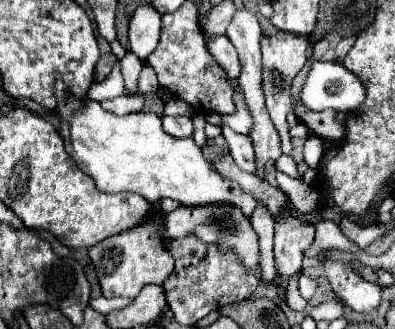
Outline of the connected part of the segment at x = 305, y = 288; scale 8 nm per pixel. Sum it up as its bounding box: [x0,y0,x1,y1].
[298,275,316,300]

